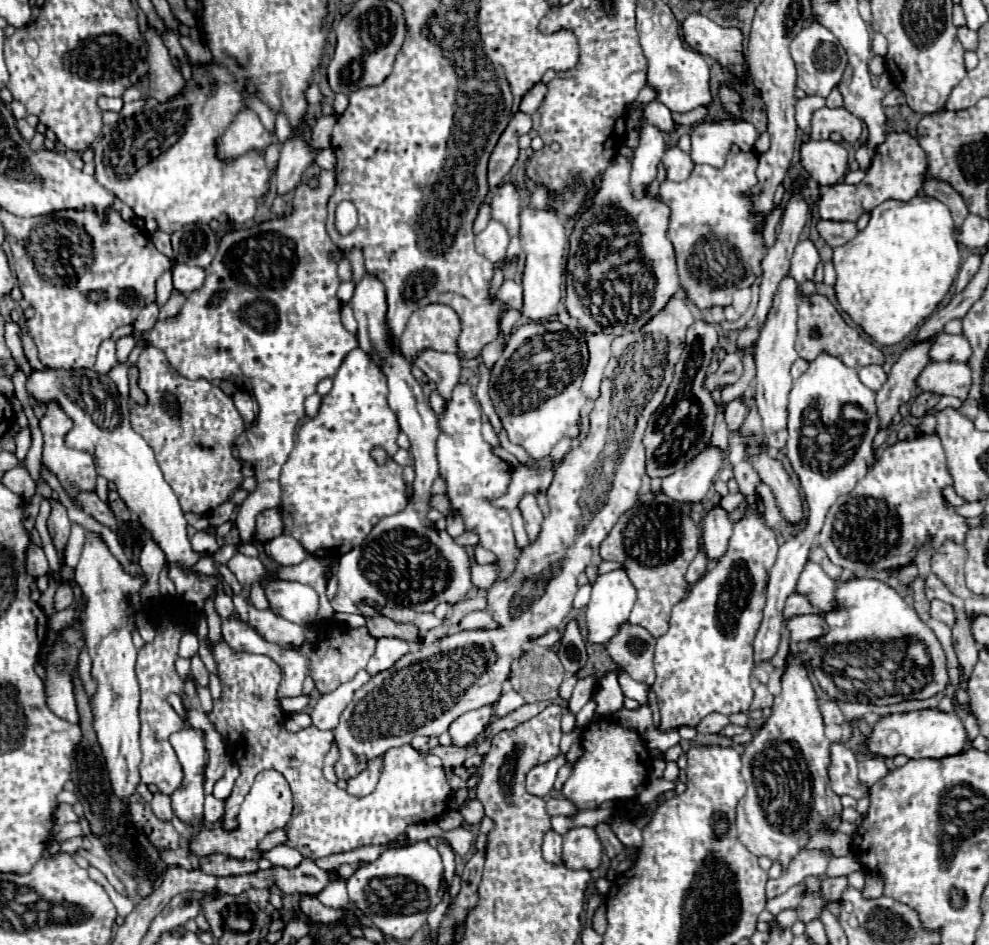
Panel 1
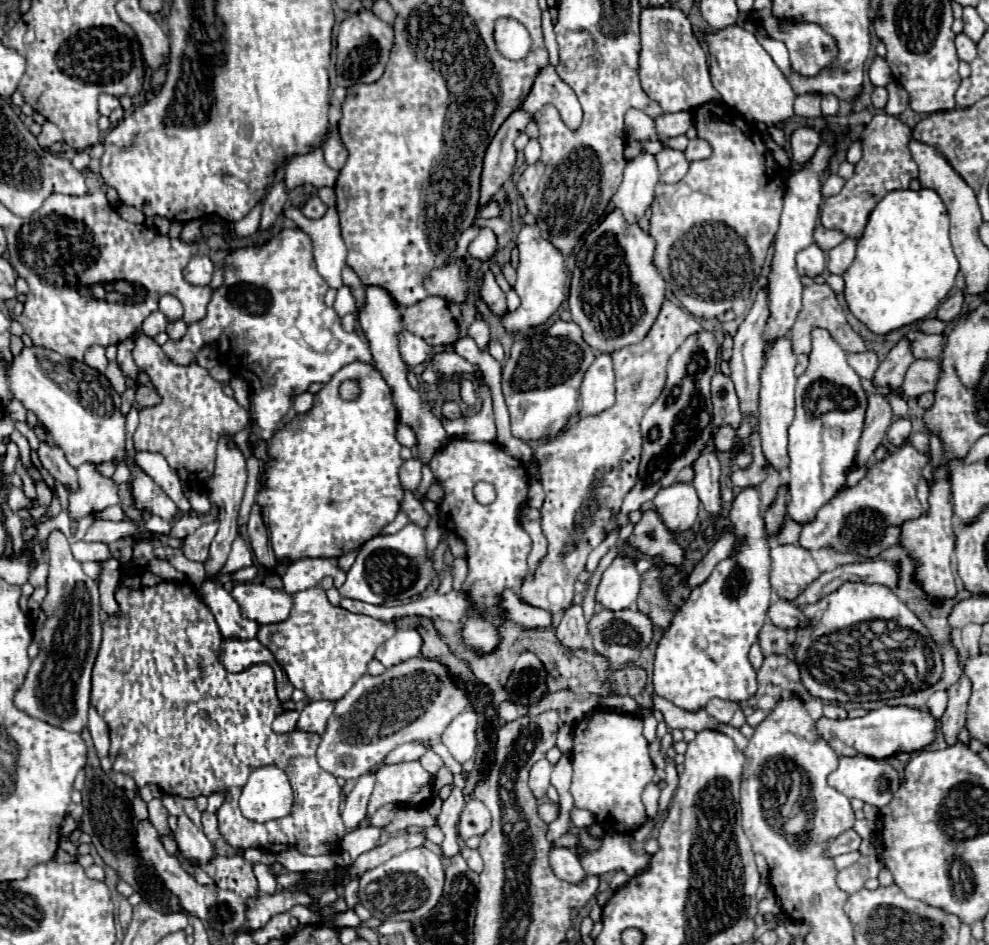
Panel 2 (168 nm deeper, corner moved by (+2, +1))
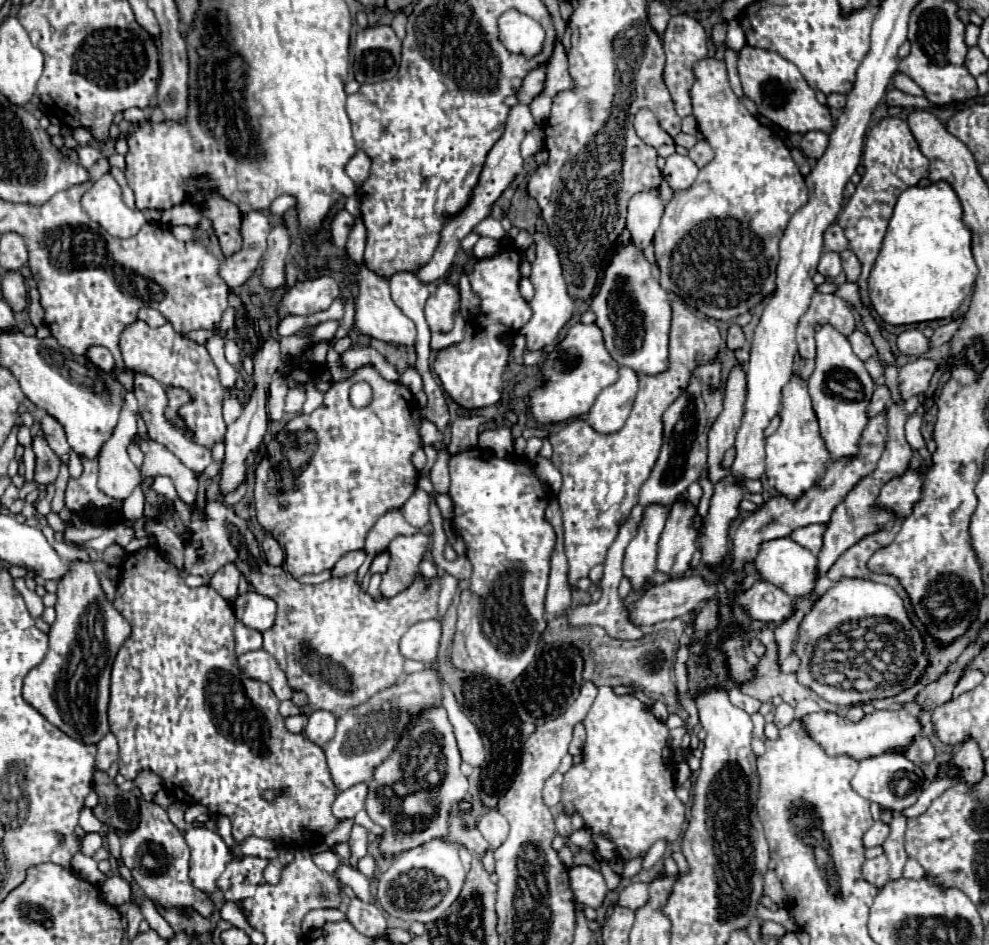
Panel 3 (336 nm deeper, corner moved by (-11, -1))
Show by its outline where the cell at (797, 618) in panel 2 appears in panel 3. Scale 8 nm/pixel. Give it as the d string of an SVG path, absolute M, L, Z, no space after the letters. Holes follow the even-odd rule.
M763 580L755 582L747 592L735 590L735 594L737 602L749 610L751 618L757 618L761 622L781 624L793 614L795 608L795 600L789 594Z

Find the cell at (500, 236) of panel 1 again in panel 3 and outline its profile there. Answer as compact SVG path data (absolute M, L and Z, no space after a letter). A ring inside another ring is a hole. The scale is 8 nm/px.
M479 238L475 248L473 248L473 254L481 260L481 258L489 258L489 256L495 256L497 252L501 250L501 242L495 240L495 238Z

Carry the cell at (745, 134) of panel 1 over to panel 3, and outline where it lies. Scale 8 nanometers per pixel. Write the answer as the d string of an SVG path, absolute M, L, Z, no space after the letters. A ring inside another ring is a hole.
M699 140L699 142L689 150L689 158L691 158L699 168L703 168L705 164L709 164L709 160L713 160L713 150L711 150L711 146L709 146L705 140Z

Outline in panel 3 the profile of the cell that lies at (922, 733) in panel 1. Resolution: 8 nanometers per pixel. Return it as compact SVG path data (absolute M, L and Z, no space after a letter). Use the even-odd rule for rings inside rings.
M903 706L899 710L875 710L873 714L863 716L863 720L859 722L851 722L833 712L815 712L803 718L803 728L827 754L847 754L855 760L865 760L885 752L903 752L905 748L909 748L911 740L921 734L921 722Z

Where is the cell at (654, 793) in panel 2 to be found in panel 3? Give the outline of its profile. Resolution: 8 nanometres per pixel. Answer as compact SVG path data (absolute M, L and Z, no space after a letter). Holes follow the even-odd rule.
M657 840L657 844L653 844L653 848L649 848L649 852L645 854L643 868L651 868L653 864L657 864L663 858L665 848L667 848L667 842L665 840Z

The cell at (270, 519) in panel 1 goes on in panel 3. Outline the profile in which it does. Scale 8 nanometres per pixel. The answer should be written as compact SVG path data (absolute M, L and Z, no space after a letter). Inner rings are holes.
M265 532L265 538L263 538L261 546L263 546L263 552L267 556L267 562L271 566L281 566L283 564L283 550L281 550L279 542L269 532Z

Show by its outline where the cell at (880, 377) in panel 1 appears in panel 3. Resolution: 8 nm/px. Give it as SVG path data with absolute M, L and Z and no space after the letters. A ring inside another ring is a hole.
M855 330L855 332L849 336L849 342L851 342L851 346L853 346L853 352L855 352L863 362L877 354L871 338L869 338L865 332L861 332L861 330Z

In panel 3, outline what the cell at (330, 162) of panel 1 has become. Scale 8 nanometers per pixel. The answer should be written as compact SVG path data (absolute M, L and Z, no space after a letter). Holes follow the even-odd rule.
M357 150L357 152L353 154L353 158L349 160L349 164L345 166L345 172L347 172L347 176L349 176L357 186L361 186L361 182L363 182L363 180L367 178L367 174L369 174L369 166L371 166L369 156L367 156L365 152Z

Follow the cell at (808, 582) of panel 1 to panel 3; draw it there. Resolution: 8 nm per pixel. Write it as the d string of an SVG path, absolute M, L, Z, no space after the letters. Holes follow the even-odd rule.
M777 538L777 540L765 542L759 556L755 558L755 568L767 582L785 590L795 600L811 598L815 594L815 586L817 586L817 578L819 578L817 556L813 552L809 552L807 548L803 548L801 544L793 542L791 538Z

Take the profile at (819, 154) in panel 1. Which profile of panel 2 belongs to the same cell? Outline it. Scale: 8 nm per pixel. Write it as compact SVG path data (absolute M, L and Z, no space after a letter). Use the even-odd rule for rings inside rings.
M798 128L790 136L790 150L792 160L806 164L808 158L816 152L816 146L820 146L820 134L814 128Z

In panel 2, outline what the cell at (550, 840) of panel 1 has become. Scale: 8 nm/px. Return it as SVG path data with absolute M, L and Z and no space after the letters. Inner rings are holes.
M552 848L550 866L560 880L570 882L570 884L580 884L586 878L580 858L568 848Z

